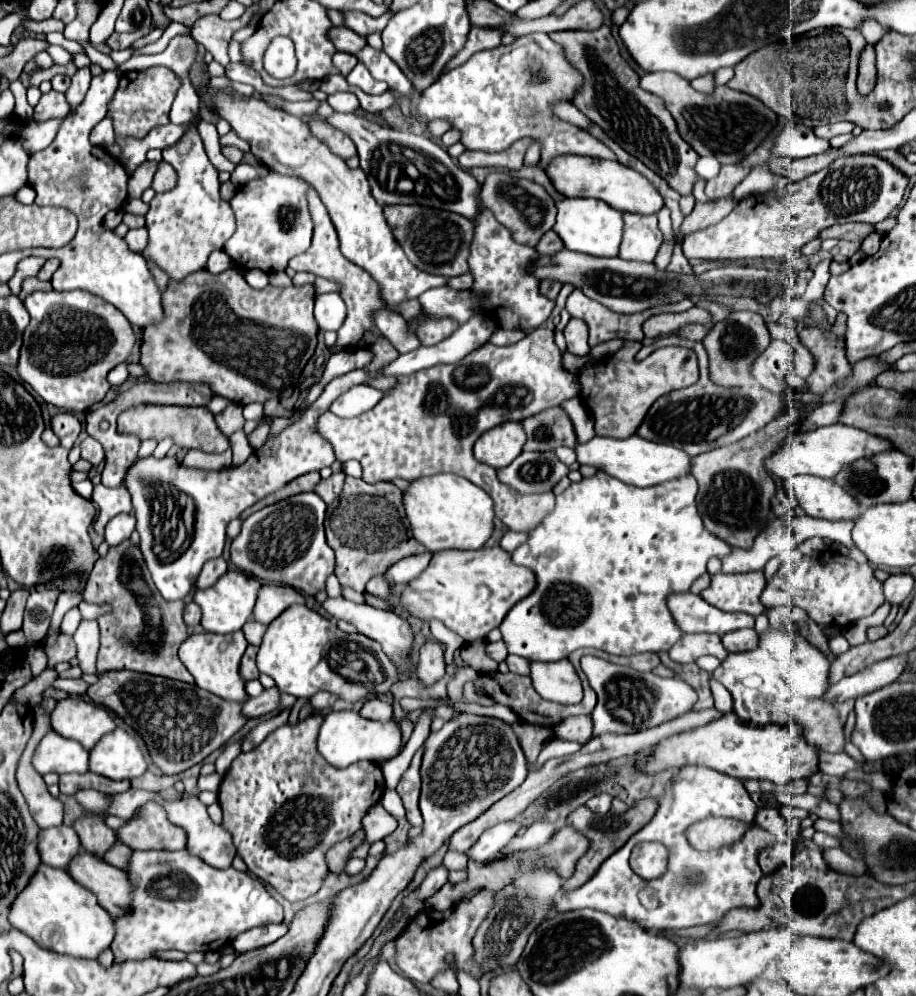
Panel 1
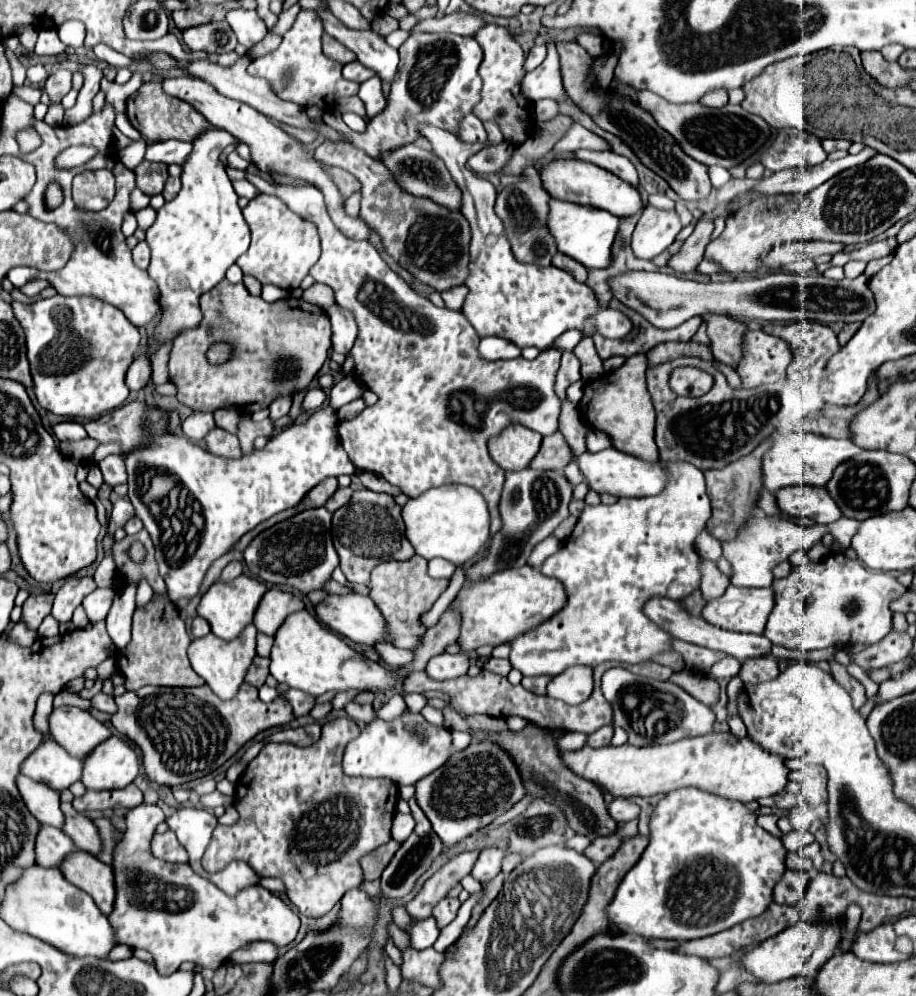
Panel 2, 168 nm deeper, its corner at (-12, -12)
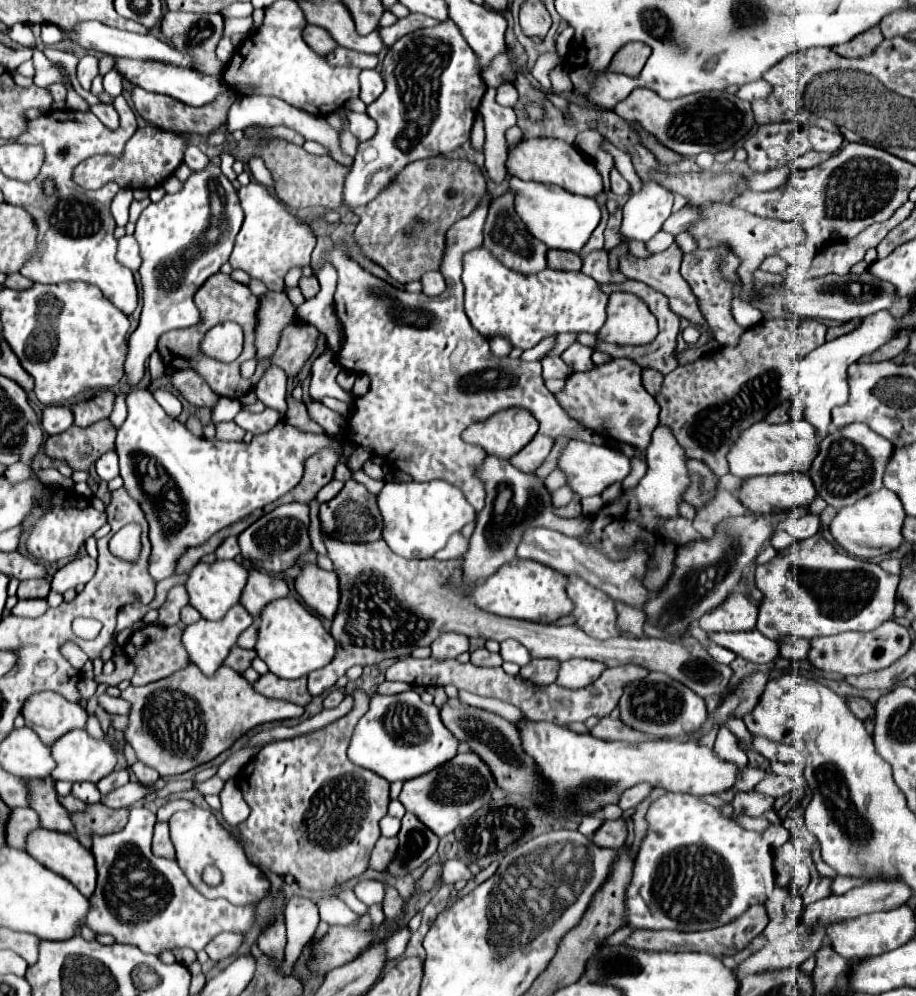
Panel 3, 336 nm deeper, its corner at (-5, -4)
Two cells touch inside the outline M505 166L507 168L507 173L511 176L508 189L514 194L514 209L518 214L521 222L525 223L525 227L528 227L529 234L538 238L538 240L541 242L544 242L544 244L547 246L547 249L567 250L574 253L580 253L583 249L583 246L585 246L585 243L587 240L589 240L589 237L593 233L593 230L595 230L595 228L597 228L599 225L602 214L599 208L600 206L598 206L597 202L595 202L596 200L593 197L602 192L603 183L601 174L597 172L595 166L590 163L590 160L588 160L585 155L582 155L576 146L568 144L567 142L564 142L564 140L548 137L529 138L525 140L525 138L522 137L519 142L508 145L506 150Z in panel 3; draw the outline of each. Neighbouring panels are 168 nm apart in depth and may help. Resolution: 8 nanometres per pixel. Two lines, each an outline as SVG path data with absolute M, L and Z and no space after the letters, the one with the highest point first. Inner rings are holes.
M522 137L519 142L508 145L506 150L505 166L511 177L516 176L524 181L540 182L540 184L554 184L564 188L572 194L595 197L602 192L603 183L601 174L590 163L579 149L564 140L556 138L529 138Z
M516 176L511 177L508 189L514 194L514 209L521 222L547 249L580 253L601 221L600 206L593 197L572 194L554 184L524 181Z

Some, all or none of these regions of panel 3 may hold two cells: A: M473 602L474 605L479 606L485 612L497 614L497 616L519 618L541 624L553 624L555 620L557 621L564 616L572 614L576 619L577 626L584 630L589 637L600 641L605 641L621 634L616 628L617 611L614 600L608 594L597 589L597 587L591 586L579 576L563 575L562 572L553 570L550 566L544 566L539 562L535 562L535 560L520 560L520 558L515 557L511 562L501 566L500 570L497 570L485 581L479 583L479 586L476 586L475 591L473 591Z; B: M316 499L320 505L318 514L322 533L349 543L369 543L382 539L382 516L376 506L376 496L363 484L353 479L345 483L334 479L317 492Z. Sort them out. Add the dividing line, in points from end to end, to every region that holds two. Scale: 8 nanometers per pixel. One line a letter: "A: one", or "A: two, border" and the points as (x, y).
A: two, border (568, 576), (565, 590), (573, 603), (572, 613)
B: two, border (344, 483), (342, 488), (332, 498), (319, 504)

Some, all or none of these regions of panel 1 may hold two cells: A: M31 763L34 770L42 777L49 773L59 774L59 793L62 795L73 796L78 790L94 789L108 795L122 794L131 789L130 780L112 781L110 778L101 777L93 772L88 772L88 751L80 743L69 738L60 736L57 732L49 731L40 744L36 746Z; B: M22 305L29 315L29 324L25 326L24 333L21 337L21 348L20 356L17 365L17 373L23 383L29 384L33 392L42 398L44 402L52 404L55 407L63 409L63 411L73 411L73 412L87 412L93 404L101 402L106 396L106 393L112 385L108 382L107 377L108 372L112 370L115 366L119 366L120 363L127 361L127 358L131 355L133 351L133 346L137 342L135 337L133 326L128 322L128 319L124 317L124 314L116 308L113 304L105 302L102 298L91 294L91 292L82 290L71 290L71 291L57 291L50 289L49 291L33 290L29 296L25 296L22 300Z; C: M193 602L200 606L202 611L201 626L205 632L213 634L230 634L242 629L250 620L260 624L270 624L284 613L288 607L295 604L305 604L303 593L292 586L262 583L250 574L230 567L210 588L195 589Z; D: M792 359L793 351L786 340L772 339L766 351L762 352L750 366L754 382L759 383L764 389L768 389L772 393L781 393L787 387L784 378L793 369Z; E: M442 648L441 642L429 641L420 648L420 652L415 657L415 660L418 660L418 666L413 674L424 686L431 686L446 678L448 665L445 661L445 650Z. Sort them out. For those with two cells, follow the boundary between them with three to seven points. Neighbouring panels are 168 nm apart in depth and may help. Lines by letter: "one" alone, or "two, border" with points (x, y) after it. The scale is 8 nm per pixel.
A: two, border (87, 772), (67, 772), (59, 775)
B: one
C: two, border (262, 583), (251, 612), (253, 618)
D: one
E: one

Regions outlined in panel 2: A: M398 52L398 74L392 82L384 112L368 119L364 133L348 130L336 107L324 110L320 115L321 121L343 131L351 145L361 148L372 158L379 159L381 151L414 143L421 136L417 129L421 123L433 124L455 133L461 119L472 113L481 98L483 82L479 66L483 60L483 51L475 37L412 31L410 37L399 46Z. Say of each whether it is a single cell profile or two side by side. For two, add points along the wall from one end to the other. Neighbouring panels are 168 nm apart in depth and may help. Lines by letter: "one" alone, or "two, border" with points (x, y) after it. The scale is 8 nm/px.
A: one

